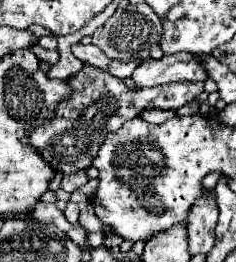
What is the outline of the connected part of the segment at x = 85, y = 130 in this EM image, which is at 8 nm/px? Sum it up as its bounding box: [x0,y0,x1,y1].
[29,65,203,175]

